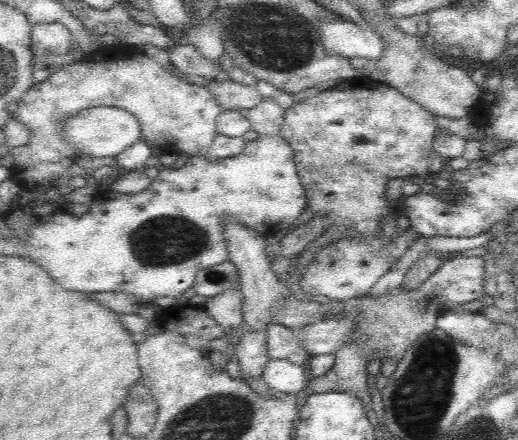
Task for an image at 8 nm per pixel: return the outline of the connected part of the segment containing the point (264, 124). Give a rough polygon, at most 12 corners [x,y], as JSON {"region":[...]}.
{"region":[[273,98],[241,111],[258,135],[279,135],[284,112]]}

